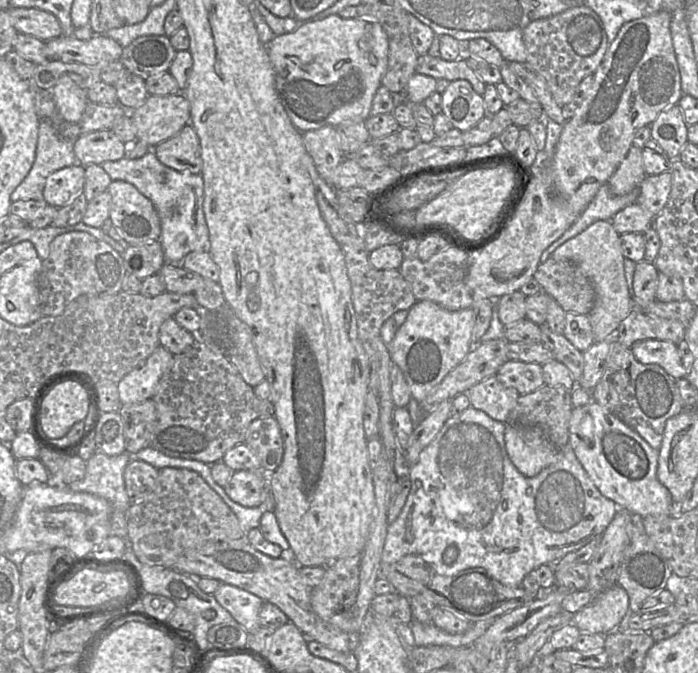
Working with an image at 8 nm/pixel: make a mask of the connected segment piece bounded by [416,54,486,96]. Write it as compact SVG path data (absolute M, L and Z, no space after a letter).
M428 54L420 55L417 61L416 73L430 76L437 81L451 82L458 79L466 80L481 96L486 87L486 84L466 64L464 58L446 61L440 57L432 57Z

